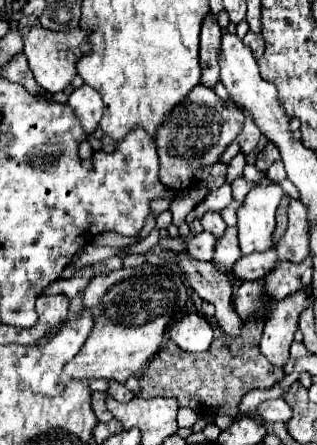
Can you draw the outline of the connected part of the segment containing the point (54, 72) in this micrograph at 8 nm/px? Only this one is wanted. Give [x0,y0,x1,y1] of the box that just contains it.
[18,18,86,94]

